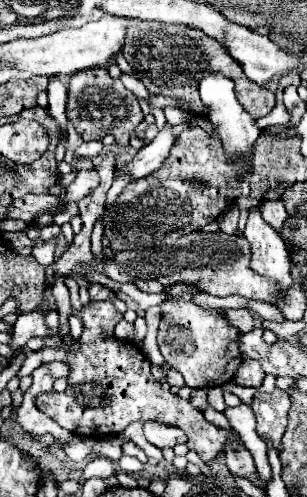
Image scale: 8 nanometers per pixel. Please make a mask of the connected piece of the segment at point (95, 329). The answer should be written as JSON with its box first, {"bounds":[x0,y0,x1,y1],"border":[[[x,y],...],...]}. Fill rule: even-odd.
{"bounds":[34,302,228,462],"border":[[[90,302],[88,306],[82,306],[82,310],[72,310],[72,314],[82,320],[84,330],[78,340],[74,340],[70,334],[64,338],[64,344],[68,346],[68,356],[64,362],[70,366],[68,388],[60,394],[40,394],[34,400],[36,408],[56,420],[62,428],[80,436],[100,434],[100,438],[104,438],[120,434],[130,422],[156,420],[172,424],[188,434],[190,450],[194,450],[204,462],[214,460],[228,442],[228,432],[206,422],[202,412],[192,408],[188,400],[182,400],[180,396],[164,388],[158,380],[154,380],[150,362],[136,344],[116,340],[112,336],[112,328],[122,320],[122,314],[114,308],[114,304]],[[74,342],[80,344],[78,350],[72,350]]]}

